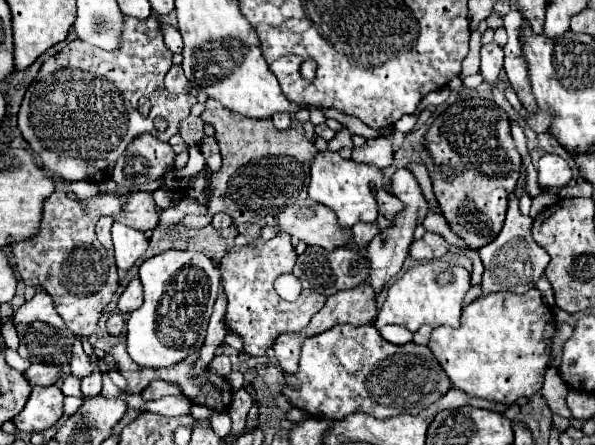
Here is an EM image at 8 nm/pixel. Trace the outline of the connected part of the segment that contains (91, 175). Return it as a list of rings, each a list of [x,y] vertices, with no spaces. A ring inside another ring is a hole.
[[[156,16],[146,20],[126,18],[122,32],[122,46],[114,52],[94,48],[82,40],[66,44],[56,56],[48,58],[34,82],[30,84],[24,102],[18,114],[18,126],[26,142],[32,146],[34,154],[42,156],[42,166],[46,172],[56,174],[68,182],[90,180],[106,182],[112,176],[112,168],[126,146],[140,134],[150,132],[160,136],[162,142],[168,142],[170,136],[178,134],[180,122],[190,116],[190,108],[196,104],[196,96],[190,94],[170,94],[164,88],[164,76],[172,66],[172,52],[166,48],[160,22]],[[154,118],[164,118],[168,130],[156,132]]]

